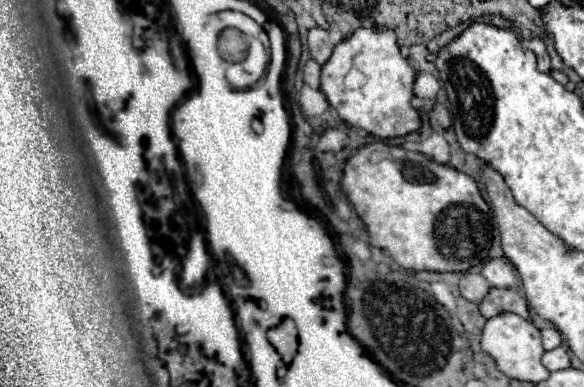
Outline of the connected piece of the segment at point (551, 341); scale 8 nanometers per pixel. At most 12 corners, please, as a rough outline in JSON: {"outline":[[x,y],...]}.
{"outline":[[556,328],[542,330],[544,350],[558,348],[562,336]]}

